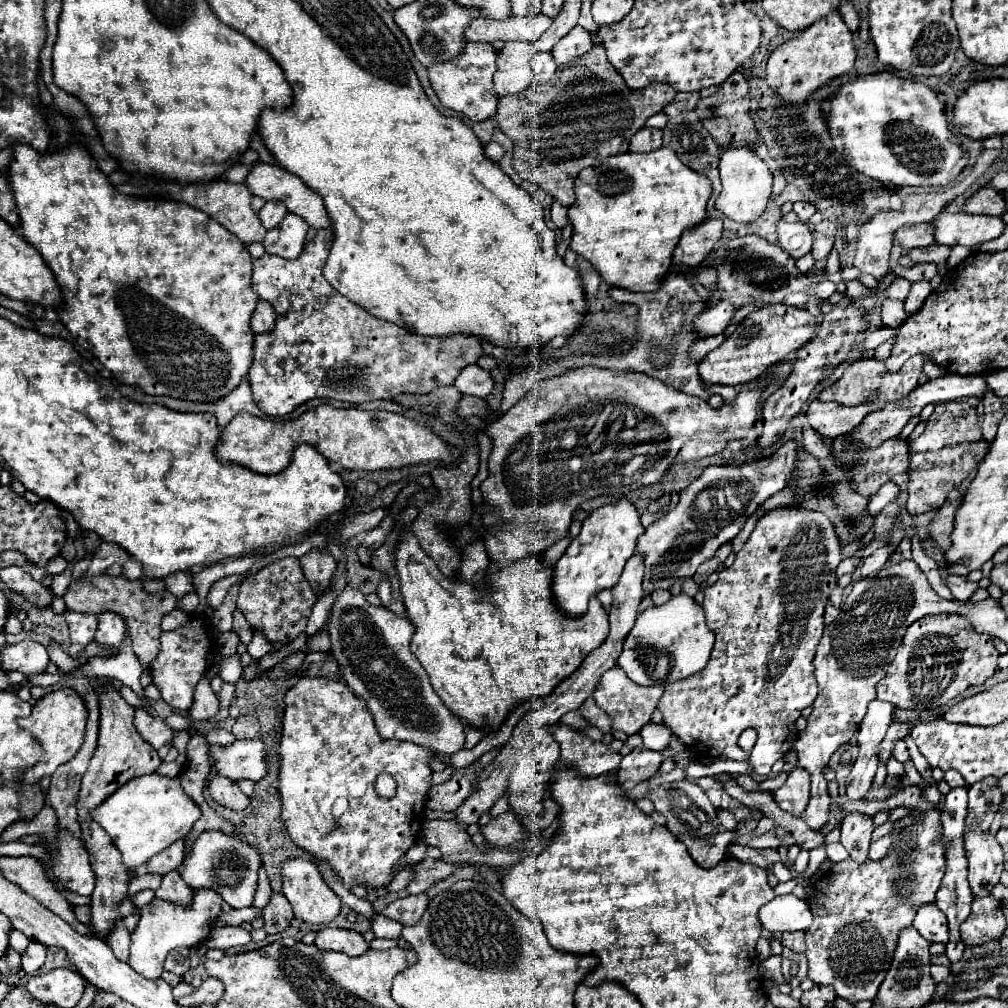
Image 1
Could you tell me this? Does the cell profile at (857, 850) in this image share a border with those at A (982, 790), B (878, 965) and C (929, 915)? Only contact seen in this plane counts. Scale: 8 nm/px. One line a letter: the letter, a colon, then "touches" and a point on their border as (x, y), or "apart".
A: apart
B: touches (857, 861)
C: apart

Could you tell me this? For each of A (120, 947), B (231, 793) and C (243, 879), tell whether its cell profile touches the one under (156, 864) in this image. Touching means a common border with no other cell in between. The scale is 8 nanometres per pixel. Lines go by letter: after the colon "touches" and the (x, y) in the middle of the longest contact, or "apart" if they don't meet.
A: apart
B: apart
C: touches (183, 861)

